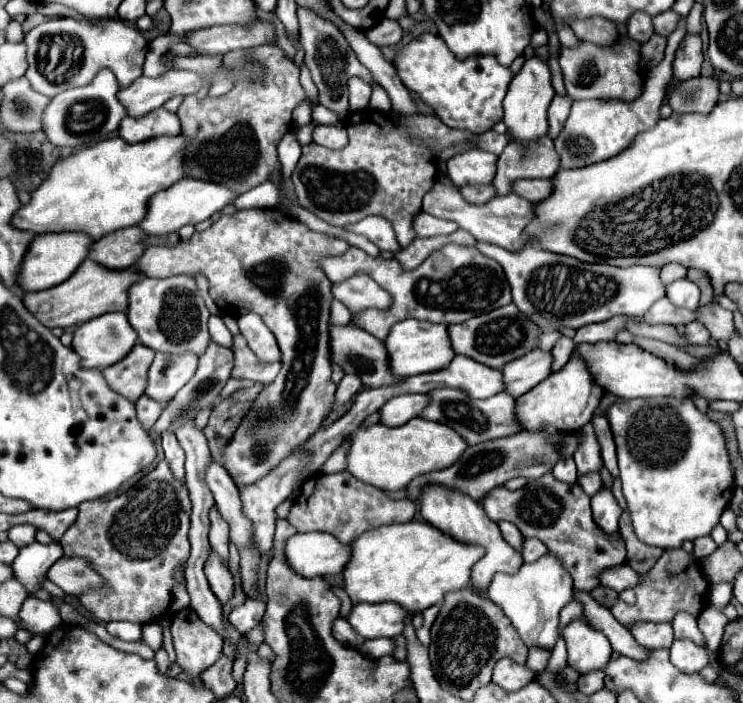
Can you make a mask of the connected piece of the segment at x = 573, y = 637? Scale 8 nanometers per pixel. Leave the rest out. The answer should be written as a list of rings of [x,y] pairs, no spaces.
[[[585,617],[573,619],[565,627],[563,639],[567,643],[569,667],[579,673],[603,669],[611,657],[611,643],[599,629],[589,625]]]

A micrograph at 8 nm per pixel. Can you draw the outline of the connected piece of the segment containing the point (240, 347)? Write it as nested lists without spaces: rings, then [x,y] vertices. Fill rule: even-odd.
[[[237,335],[233,339],[233,353],[235,353],[235,367],[231,377],[235,379],[251,379],[255,383],[261,385],[269,385],[271,381],[275,381],[281,363],[263,363],[255,357],[255,353],[251,353],[251,349],[247,347],[247,341],[243,335]]]

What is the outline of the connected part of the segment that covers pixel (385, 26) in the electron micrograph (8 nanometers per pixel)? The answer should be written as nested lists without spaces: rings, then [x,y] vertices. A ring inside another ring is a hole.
[[[383,19],[379,25],[375,25],[373,29],[369,29],[365,33],[365,37],[377,45],[377,47],[383,47],[383,45],[395,45],[401,41],[403,37],[403,31],[399,27],[397,21],[391,21],[391,19]]]

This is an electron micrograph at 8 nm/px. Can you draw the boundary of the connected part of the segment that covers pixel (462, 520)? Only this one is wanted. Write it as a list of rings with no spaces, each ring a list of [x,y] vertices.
[[[429,485],[423,491],[419,505],[421,505],[423,519],[427,523],[435,525],[439,531],[445,531],[449,537],[455,537],[455,541],[463,541],[469,545],[483,545],[485,555],[471,569],[471,587],[479,589],[479,593],[485,595],[495,573],[517,573],[519,567],[523,565],[521,553],[515,553],[515,549],[511,549],[511,545],[507,545],[507,541],[503,541],[503,535],[499,533],[497,523],[491,521],[483,513],[483,507],[477,501],[473,501],[471,497],[465,497],[463,493],[441,487],[441,485]]]

